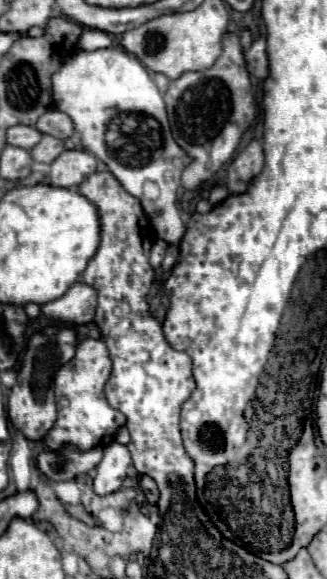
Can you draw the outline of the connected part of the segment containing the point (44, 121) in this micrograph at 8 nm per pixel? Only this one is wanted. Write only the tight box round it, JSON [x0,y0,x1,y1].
[35,108,75,138]

